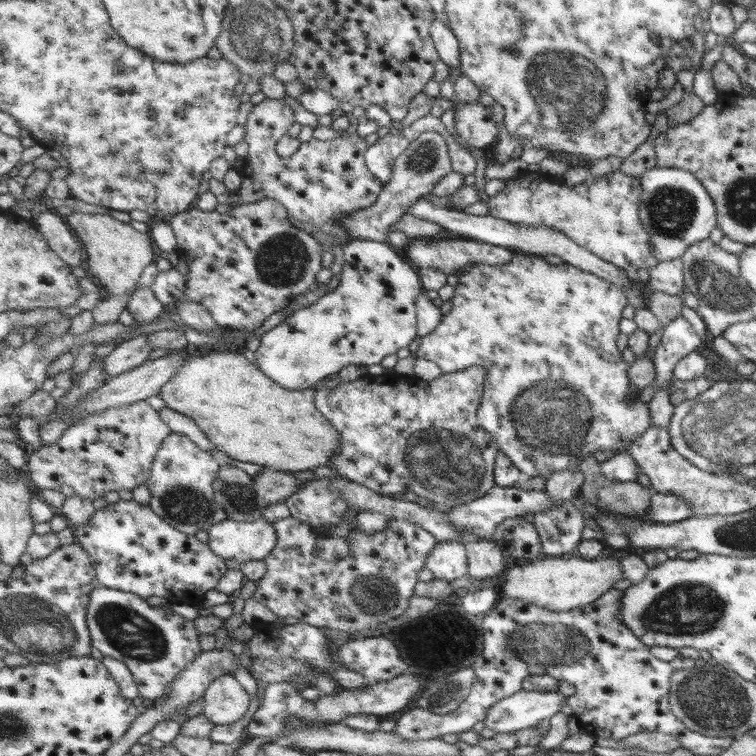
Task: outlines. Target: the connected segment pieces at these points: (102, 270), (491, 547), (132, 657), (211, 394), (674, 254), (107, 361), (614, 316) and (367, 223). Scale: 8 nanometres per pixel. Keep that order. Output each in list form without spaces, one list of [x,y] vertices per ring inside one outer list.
[[[72,213],[67,222],[84,244],[87,270],[104,288],[106,298],[134,294],[148,266],[156,260],[154,244],[147,233],[136,230],[108,214]]]
[[[470,541],[466,544],[469,551],[469,570],[471,577],[478,580],[496,580],[498,574],[506,570],[504,548],[492,541]]]
[[[106,586],[94,590],[90,596],[87,622],[92,630],[94,647],[102,651],[105,656],[124,661],[132,670],[142,697],[149,698],[153,702],[166,698],[168,691],[173,688],[173,683],[204,652],[202,630],[198,629],[195,620],[176,614],[170,606],[152,606],[142,596],[124,590]]]
[[[214,349],[192,355],[178,375],[162,387],[159,396],[170,408],[190,416],[231,458],[297,472],[322,464],[332,466],[330,459],[342,445],[338,430],[318,410],[316,391],[288,390],[250,362],[246,352]]]
[[[654,167],[640,176],[643,185],[640,214],[650,234],[658,262],[681,257],[690,245],[708,239],[717,227],[714,202],[703,184],[688,170]]]
[[[140,335],[118,345],[108,356],[104,357],[104,372],[110,377],[120,376],[130,370],[142,366],[154,347],[149,342],[148,335]]]
[[[517,251],[514,260],[504,266],[492,266],[492,264],[478,264],[464,271],[459,276],[459,283],[455,287],[455,294],[452,298],[453,309],[444,317],[442,324],[430,334],[423,338],[420,350],[414,354],[418,358],[425,358],[437,362],[445,373],[454,373],[472,366],[484,366],[488,370],[486,375],[486,390],[483,398],[479,416],[481,425],[489,430],[498,439],[498,444],[502,452],[506,453],[514,464],[524,472],[525,478],[538,475],[549,479],[558,471],[568,469],[580,469],[580,461],[590,455],[594,455],[596,450],[610,452],[616,447],[622,447],[622,443],[631,444],[634,439],[642,436],[650,428],[650,416],[644,404],[644,410],[630,410],[630,405],[626,405],[626,394],[638,398],[640,392],[634,392],[628,386],[626,370],[628,364],[622,362],[621,351],[618,349],[618,336],[620,332],[620,322],[622,322],[622,310],[626,306],[626,292],[618,283],[600,277],[600,275],[582,270],[572,264],[563,262],[560,265],[552,265],[538,254],[528,254]]]
[[[426,132],[398,157],[394,163],[394,175],[390,182],[385,185],[385,191],[381,195],[379,202],[370,209],[354,212],[350,218],[342,218],[342,225],[354,238],[362,240],[376,239],[380,242],[390,243],[389,232],[396,222],[400,222],[404,216],[414,209],[418,202],[437,188],[451,172],[454,172],[452,158],[448,152],[446,138],[440,132]]]

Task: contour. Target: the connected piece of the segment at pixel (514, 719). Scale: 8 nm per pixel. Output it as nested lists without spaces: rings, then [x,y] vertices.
[[[528,691],[502,699],[490,709],[485,720],[488,728],[497,733],[515,733],[537,727],[543,720],[551,719],[569,704],[569,697],[561,691]]]

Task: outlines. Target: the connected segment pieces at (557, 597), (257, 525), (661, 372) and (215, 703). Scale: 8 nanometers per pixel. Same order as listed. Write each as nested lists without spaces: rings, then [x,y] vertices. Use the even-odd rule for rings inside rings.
[[[578,555],[546,556],[526,566],[509,570],[502,598],[528,602],[552,611],[570,611],[593,604],[609,593],[622,580],[622,568],[616,558],[584,559]]]
[[[228,518],[214,525],[208,533],[212,551],[235,566],[250,560],[265,560],[278,545],[276,526],[264,518],[254,522]]]
[[[682,315],[674,318],[663,328],[660,345],[652,352],[654,368],[656,368],[656,383],[654,388],[660,390],[664,384],[668,384],[675,377],[673,370],[676,363],[698,350],[701,339],[697,336],[690,322]]]
[[[233,675],[221,677],[206,691],[203,714],[213,723],[231,724],[240,722],[248,714],[250,694]]]

